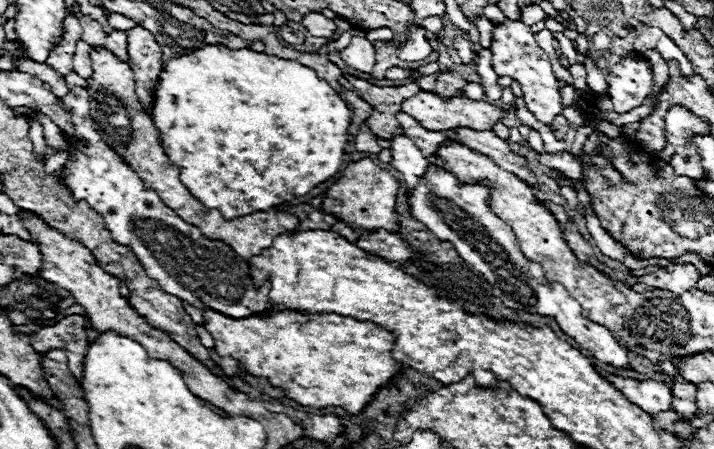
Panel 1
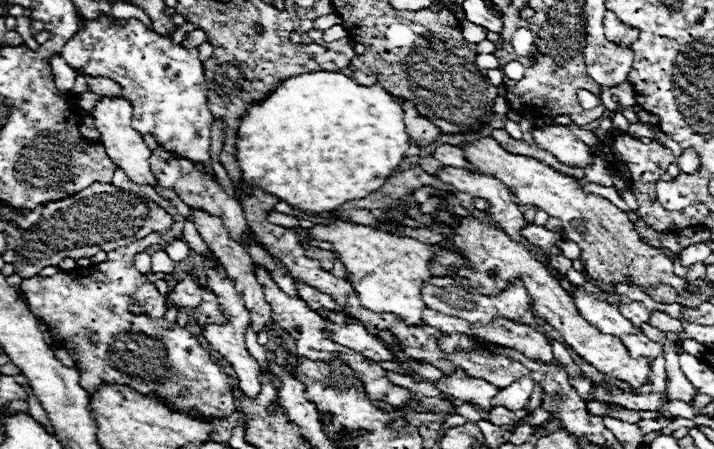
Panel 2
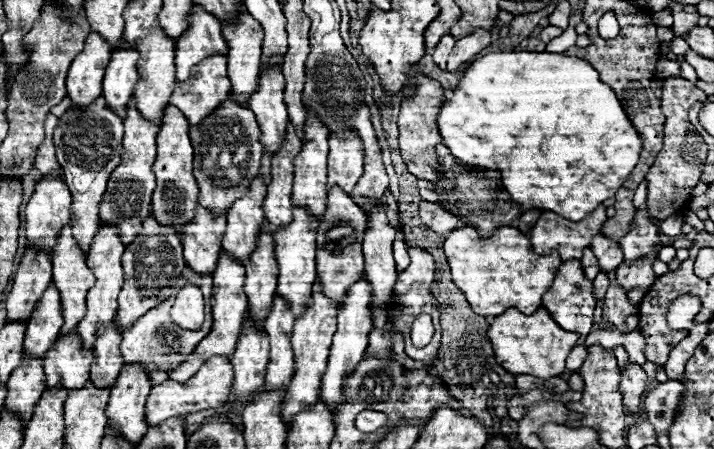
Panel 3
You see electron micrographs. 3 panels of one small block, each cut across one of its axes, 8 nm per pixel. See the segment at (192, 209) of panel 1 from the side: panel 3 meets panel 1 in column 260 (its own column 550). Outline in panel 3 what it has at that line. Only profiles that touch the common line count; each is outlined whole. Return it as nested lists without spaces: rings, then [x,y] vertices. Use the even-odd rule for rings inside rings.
[[[600,206],[586,220],[570,222],[554,212],[542,212],[540,220],[530,230],[532,248],[538,254],[548,254],[558,250],[562,260],[580,260],[584,248],[590,248],[592,238],[602,230],[608,220],[606,208]]]

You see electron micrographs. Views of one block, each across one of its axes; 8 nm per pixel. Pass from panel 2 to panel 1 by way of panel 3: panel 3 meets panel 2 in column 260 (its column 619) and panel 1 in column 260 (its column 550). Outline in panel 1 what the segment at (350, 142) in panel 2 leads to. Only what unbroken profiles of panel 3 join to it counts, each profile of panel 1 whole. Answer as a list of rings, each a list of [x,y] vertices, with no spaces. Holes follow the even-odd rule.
[[[210,44],[204,46],[202,50],[196,50],[188,56],[172,58],[162,74],[160,74],[160,84],[156,88],[156,108],[152,110],[150,118],[154,120],[156,128],[162,134],[162,140],[168,144],[168,154],[172,164],[180,168],[180,180],[182,184],[188,186],[188,190],[200,198],[208,208],[218,208],[224,218],[240,218],[252,212],[266,212],[274,206],[280,206],[284,202],[290,202],[292,198],[300,198],[308,194],[314,186],[326,182],[328,178],[336,176],[342,168],[342,156],[346,152],[346,144],[350,142],[350,120],[352,120],[352,110],[348,104],[340,98],[340,94],[326,82],[322,80],[312,68],[300,64],[298,60],[284,60],[278,56],[268,56],[264,52],[252,52],[248,48],[244,50],[230,50],[222,44]]]

